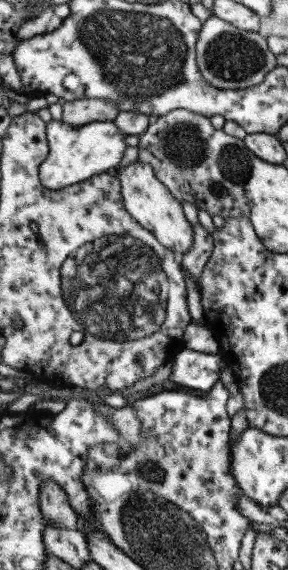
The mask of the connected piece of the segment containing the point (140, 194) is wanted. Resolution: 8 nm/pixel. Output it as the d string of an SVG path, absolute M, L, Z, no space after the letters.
M136 160L125 167L117 168L115 176L119 181L119 188L124 209L135 219L145 230L150 231L161 246L169 249L173 253L173 259L180 263L182 256L190 249L192 245L192 228L184 215L180 202L168 191L167 187L154 175L154 170L145 163Z

